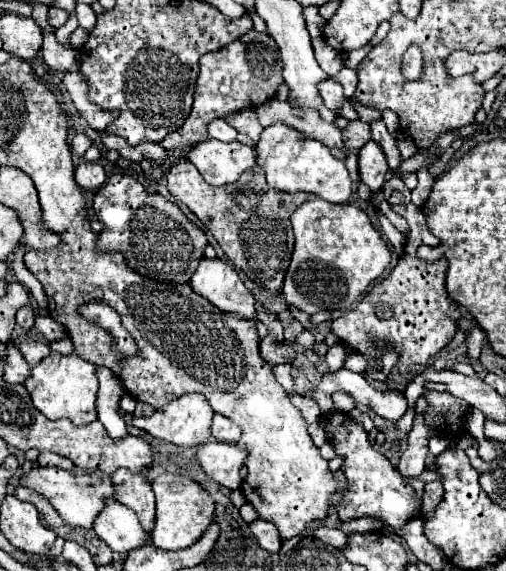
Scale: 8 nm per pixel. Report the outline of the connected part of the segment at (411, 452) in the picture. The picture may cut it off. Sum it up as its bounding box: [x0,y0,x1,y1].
[398,413,436,477]

